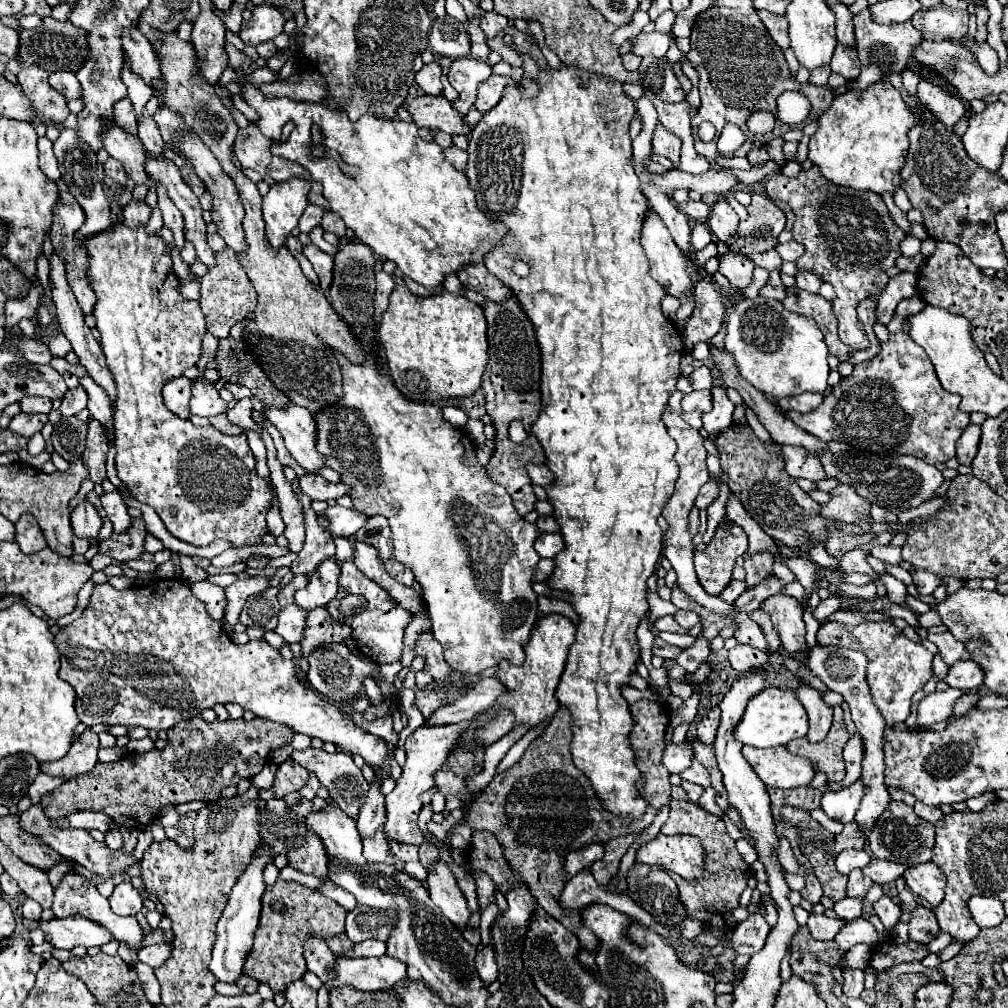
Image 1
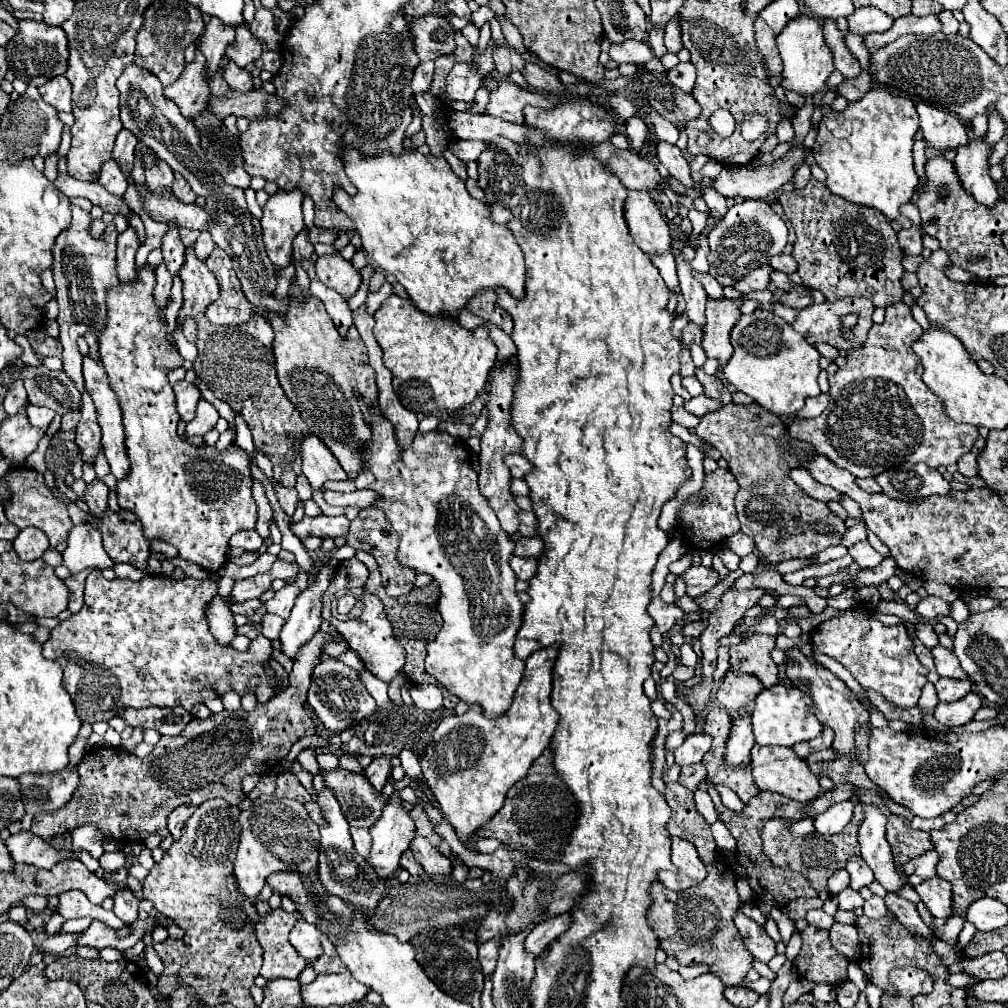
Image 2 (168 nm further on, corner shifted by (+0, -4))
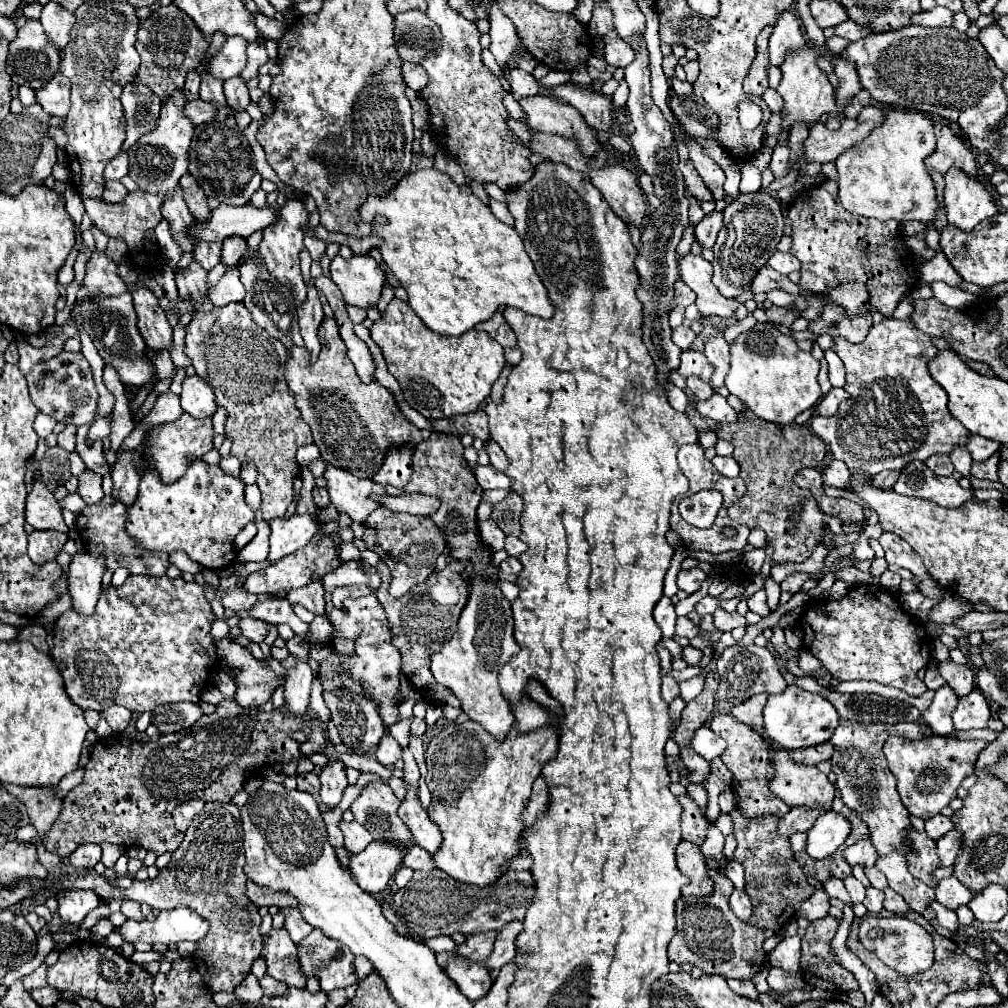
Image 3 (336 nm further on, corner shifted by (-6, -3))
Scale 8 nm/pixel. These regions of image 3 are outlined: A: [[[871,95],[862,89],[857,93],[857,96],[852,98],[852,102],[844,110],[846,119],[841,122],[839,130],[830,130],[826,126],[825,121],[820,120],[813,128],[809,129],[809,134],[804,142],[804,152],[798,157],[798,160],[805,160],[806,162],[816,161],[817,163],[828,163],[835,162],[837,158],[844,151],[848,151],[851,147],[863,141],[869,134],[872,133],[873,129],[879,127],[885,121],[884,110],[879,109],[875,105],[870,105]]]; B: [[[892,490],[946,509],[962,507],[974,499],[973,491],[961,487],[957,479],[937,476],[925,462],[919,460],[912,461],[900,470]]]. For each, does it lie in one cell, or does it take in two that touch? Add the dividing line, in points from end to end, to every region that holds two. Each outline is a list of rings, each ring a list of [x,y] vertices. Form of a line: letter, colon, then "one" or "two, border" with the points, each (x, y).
A: two, border (869, 105), (867, 104), (855, 118), (846, 118)
B: one

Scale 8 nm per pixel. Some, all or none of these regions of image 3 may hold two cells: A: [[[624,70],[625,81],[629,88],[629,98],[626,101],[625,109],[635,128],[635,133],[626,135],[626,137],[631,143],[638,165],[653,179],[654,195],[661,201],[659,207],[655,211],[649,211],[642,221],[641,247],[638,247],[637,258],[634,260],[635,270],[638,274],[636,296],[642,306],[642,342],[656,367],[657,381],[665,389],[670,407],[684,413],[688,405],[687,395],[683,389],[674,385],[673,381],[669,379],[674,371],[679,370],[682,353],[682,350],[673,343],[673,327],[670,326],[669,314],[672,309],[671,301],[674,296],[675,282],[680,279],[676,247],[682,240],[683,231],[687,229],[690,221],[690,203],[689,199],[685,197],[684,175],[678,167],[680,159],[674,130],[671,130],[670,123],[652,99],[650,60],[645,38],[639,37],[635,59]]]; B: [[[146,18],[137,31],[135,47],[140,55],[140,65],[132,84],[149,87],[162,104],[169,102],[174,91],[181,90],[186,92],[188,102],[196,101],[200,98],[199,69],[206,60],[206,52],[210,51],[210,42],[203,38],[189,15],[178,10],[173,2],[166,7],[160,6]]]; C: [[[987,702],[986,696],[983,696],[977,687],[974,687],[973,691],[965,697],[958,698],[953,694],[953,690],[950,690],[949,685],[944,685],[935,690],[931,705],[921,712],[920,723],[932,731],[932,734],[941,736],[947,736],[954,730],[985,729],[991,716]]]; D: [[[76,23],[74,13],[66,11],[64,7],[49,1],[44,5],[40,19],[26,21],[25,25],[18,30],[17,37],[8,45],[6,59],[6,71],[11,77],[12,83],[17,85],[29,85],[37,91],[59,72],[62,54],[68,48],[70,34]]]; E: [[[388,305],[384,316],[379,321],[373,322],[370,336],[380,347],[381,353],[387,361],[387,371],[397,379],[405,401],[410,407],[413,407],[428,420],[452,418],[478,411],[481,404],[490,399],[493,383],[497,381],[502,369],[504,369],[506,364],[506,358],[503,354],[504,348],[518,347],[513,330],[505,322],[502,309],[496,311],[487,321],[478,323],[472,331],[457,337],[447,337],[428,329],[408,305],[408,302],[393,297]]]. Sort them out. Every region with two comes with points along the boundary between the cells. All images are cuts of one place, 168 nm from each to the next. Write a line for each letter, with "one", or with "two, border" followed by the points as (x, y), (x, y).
A: one
B: two, border (198, 69), (193, 69), (186, 75), (183, 83), (184, 89)
C: two, border (958, 698), (951, 713), (954, 729)
D: two, border (38, 20), (48, 42), (61, 54)
E: two, border (476, 329), (483, 330), (504, 347)

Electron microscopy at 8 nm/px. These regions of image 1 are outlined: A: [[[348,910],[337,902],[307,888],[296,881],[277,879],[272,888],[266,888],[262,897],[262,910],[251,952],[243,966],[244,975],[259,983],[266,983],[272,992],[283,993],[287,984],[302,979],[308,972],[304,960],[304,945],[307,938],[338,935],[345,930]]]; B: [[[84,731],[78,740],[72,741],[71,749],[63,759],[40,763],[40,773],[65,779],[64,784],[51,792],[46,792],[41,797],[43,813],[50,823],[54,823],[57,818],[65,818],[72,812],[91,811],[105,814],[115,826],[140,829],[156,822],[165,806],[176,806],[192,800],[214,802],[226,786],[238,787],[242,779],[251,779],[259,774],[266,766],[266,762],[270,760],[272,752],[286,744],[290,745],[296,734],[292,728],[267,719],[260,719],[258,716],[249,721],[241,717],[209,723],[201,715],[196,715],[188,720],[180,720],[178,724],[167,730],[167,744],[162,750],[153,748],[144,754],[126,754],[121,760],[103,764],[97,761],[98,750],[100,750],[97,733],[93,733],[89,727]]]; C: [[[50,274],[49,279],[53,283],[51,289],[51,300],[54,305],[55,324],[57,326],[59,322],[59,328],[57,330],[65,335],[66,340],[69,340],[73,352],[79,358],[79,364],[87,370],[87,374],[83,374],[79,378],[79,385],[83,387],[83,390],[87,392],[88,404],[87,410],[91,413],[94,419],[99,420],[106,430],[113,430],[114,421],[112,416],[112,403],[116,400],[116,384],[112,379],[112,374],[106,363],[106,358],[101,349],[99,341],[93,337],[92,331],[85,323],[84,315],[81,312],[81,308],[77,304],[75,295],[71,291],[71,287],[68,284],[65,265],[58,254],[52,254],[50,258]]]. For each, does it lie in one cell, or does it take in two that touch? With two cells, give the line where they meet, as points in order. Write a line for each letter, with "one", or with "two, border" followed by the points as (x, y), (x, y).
A: one
B: two, border (98, 761), (88, 771), (65, 781)
C: two, border (87, 373), (102, 389), (111, 403)

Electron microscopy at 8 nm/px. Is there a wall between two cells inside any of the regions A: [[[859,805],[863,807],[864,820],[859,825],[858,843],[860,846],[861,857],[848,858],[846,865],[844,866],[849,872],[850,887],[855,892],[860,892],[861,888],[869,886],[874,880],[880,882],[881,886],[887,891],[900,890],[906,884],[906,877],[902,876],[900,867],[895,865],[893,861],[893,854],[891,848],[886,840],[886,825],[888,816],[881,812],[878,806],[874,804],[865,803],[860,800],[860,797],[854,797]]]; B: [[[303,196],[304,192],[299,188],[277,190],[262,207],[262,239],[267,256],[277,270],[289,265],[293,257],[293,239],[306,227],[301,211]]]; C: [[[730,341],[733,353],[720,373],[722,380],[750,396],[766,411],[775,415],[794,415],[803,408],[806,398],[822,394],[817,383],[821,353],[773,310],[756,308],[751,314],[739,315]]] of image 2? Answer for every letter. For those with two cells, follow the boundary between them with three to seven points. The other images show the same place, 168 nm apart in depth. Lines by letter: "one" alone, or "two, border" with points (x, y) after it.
A: two, border (862, 856), (869, 868), (875, 879)
B: one
C: one

